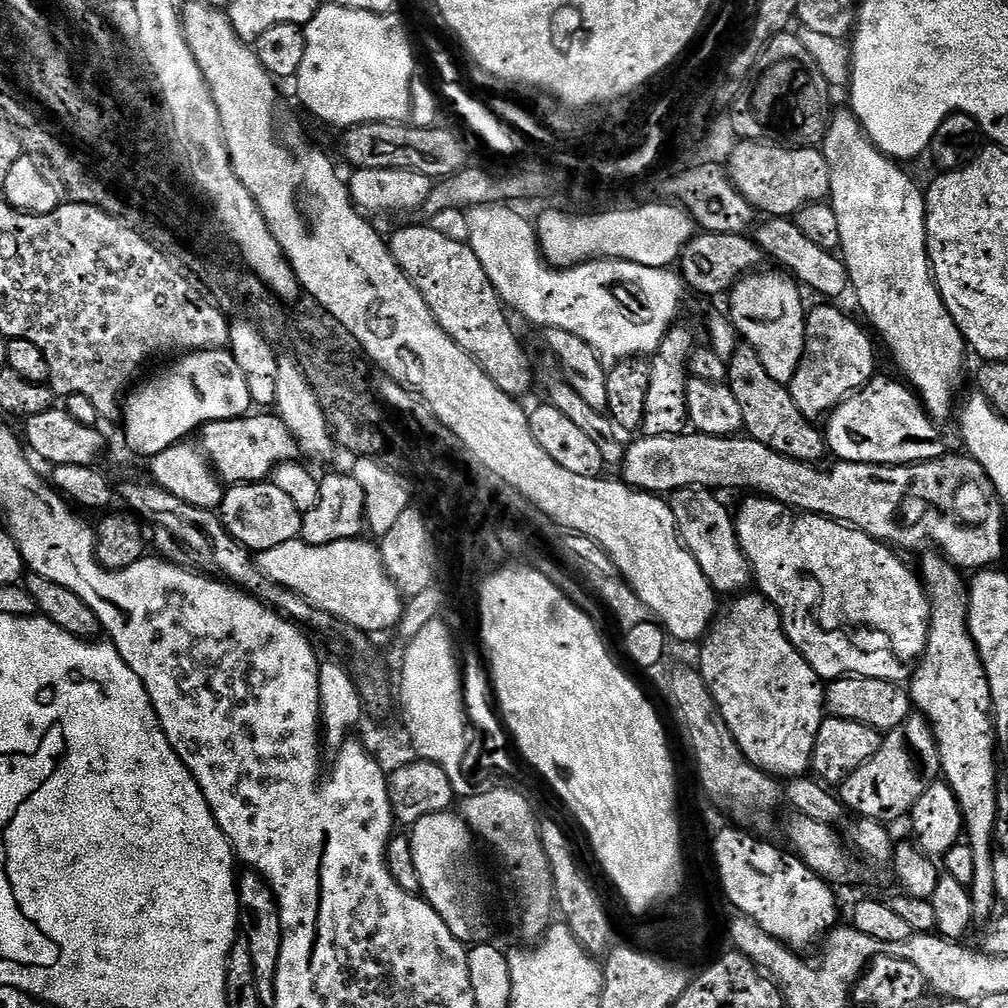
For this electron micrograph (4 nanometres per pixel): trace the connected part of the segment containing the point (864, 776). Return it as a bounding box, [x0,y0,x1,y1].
[838,714,940,822]

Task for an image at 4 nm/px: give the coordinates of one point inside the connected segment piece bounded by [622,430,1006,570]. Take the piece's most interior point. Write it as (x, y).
(949, 503)

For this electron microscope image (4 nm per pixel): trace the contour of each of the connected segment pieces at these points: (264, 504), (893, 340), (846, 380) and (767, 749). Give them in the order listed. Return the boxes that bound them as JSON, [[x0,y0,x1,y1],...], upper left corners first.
[[218,482,302,554],[822,110,966,422],[790,303,878,422],[698,594,826,778]]

